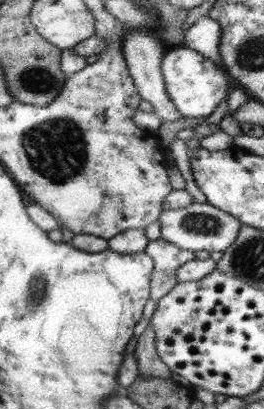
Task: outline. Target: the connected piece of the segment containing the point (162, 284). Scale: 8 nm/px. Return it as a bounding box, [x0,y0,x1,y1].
[143,237,194,303]

